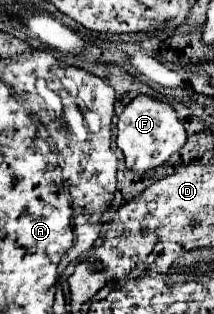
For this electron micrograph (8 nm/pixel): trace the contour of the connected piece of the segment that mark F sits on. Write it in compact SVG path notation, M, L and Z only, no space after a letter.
M138 95L134 97L118 117L118 137L116 145L122 149L126 167L138 173L144 173L148 169L154 169L162 163L166 163L176 151L182 149L186 143L186 131L182 121L178 119L174 107L170 103L158 101L150 95Z

